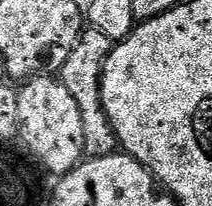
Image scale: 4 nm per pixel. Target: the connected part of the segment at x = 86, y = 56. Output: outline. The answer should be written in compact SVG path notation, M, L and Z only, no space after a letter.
M90 26L82 31L75 49L71 49L71 57L67 57L59 72L61 83L67 85L67 93L71 93L71 97L75 97L79 105L79 117L83 117L85 154L89 157L111 155L119 147L113 122L107 117L101 100L101 78L105 72L105 59L113 51L114 46L114 39L107 33L101 33L99 29Z

